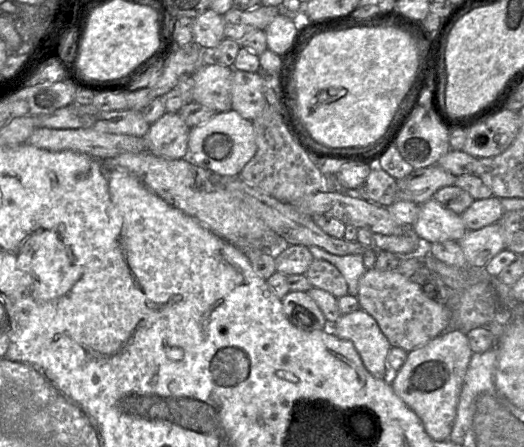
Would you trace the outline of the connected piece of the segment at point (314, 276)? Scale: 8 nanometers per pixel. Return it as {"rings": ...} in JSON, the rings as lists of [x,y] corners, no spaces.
{"rings":[[[315,259],[304,273],[313,287],[323,289],[339,298],[348,294],[346,279],[332,263]]]}

